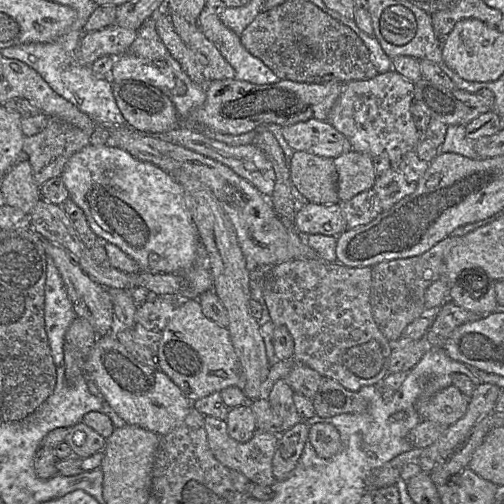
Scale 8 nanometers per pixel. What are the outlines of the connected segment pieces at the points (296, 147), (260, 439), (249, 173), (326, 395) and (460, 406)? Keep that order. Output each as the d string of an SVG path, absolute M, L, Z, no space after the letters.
M309 119L282 127L281 131L294 151L335 159L352 150L347 138L328 121Z
M213 416L205 417L205 430L208 444L214 457L229 470L237 470L245 475L251 483L261 486L272 486L275 482L272 461L280 435L256 430L247 443L240 443L230 437L227 422Z
M177 127L173 130L152 136L156 136L163 141L182 146L216 160L228 166L237 175L250 182L264 197L269 198L272 195L276 180L274 168L263 152L253 144L231 146L208 138L194 130L182 127Z
M323 377L317 394L311 400L316 415L322 418L340 414L361 414L369 408L369 403L359 392L344 388L337 381Z
M453 384L429 398L420 398L416 409L422 421L432 421L450 427L467 412L468 399Z

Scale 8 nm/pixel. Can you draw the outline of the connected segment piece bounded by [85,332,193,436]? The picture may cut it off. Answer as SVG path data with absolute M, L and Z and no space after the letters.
M111 332L96 341L85 363L85 376L97 384L104 401L126 424L142 427L159 436L178 427L193 407L193 402L164 372L137 361Z

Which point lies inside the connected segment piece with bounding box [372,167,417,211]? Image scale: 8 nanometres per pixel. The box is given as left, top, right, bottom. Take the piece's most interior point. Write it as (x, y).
(391, 186)

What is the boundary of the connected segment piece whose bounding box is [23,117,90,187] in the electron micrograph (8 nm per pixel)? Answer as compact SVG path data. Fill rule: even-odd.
M49 117L47 126L38 134L24 138L23 152L28 155L28 161L33 170L34 180L37 185L42 186L47 180L58 177L62 174L63 169L69 159L77 152L89 144L90 135L80 128L71 125L56 117Z

